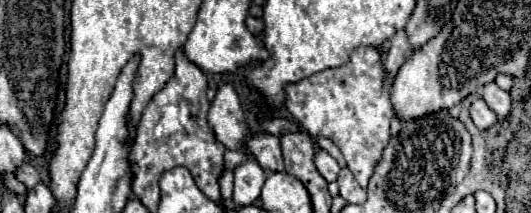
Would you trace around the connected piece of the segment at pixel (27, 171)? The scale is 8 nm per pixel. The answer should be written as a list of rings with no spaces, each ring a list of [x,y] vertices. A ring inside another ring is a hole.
[[[24,163],[18,171],[16,171],[16,179],[22,181],[28,189],[36,187],[40,183],[40,173],[30,165],[30,163]]]

